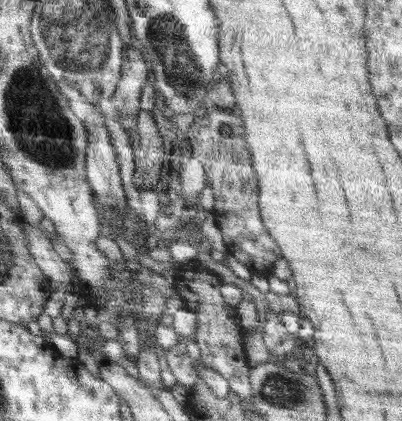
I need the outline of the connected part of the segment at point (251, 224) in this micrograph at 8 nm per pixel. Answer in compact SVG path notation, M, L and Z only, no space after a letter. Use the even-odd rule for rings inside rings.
M212 107L197 114L196 120L192 123L186 133L186 140L192 149L192 156L203 164L206 182L211 184L214 194L214 217L222 232L222 239L227 247L228 254L232 254L247 266L250 272L269 276L272 266L282 256L282 249L277 241L268 232L265 222L261 217L261 209L258 205L258 179L254 172L253 158L246 145L244 136L244 125L237 109L227 110L220 107ZM228 124L233 129L231 136L219 134L220 128Z

